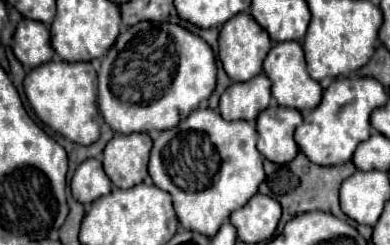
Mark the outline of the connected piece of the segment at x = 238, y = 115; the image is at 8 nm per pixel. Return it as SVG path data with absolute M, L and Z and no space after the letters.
M265 73L255 75L247 83L231 83L219 99L223 119L253 121L271 101L271 79Z

